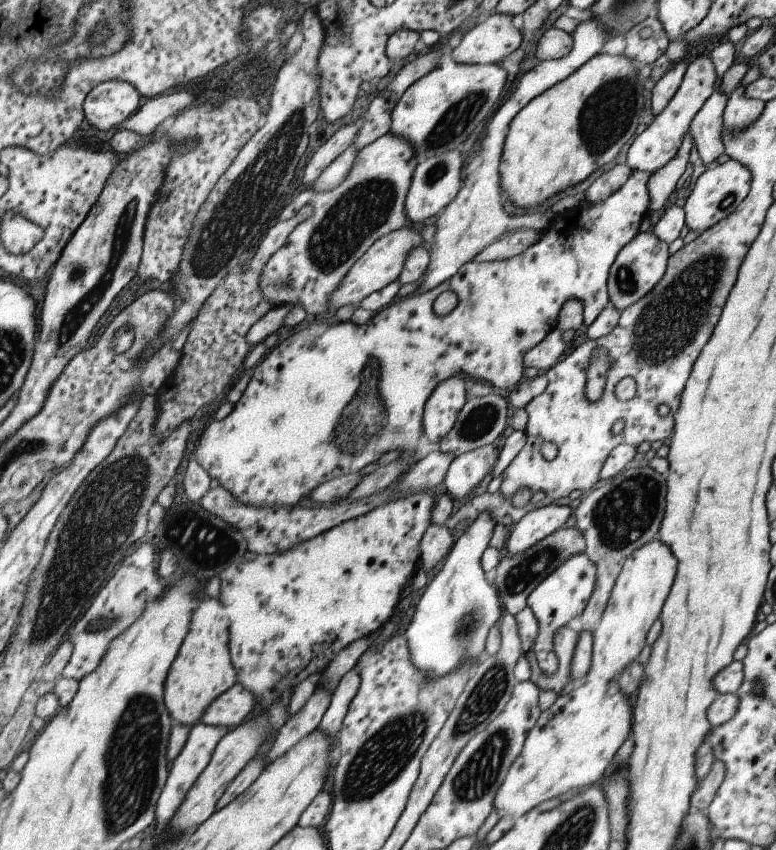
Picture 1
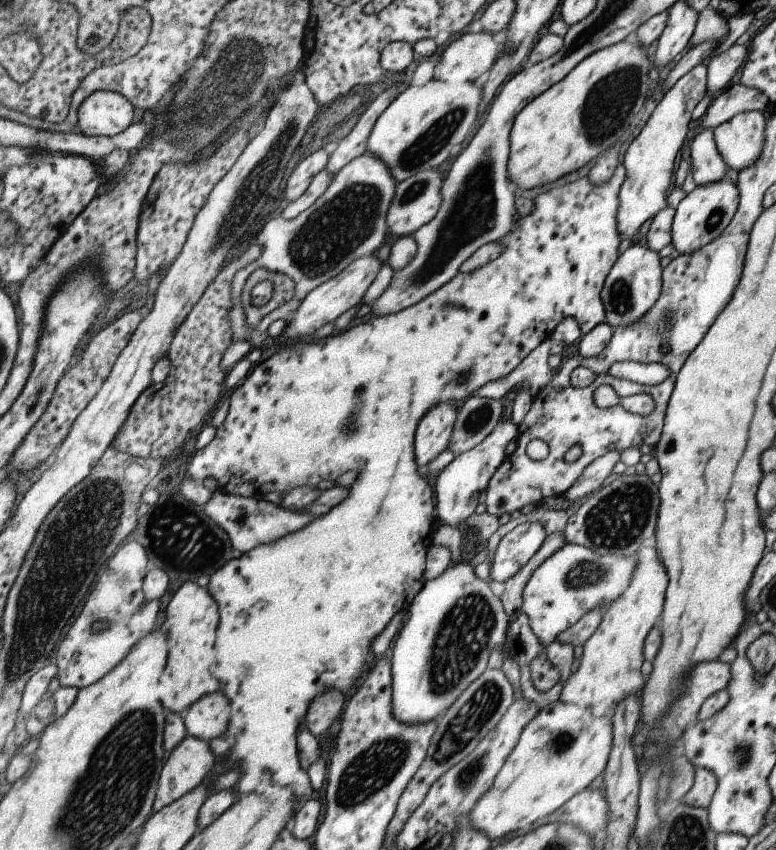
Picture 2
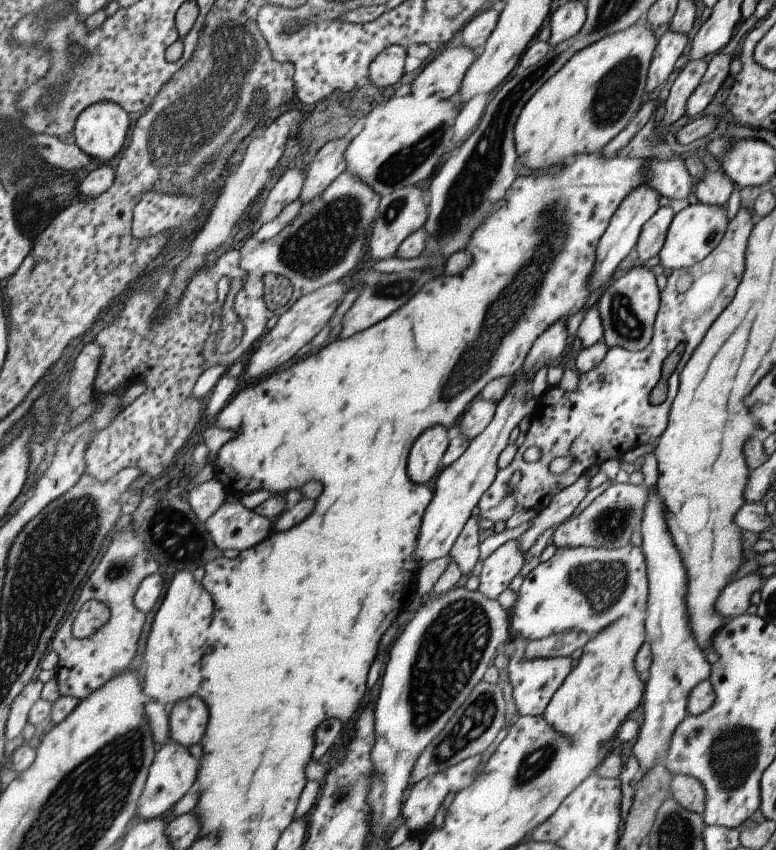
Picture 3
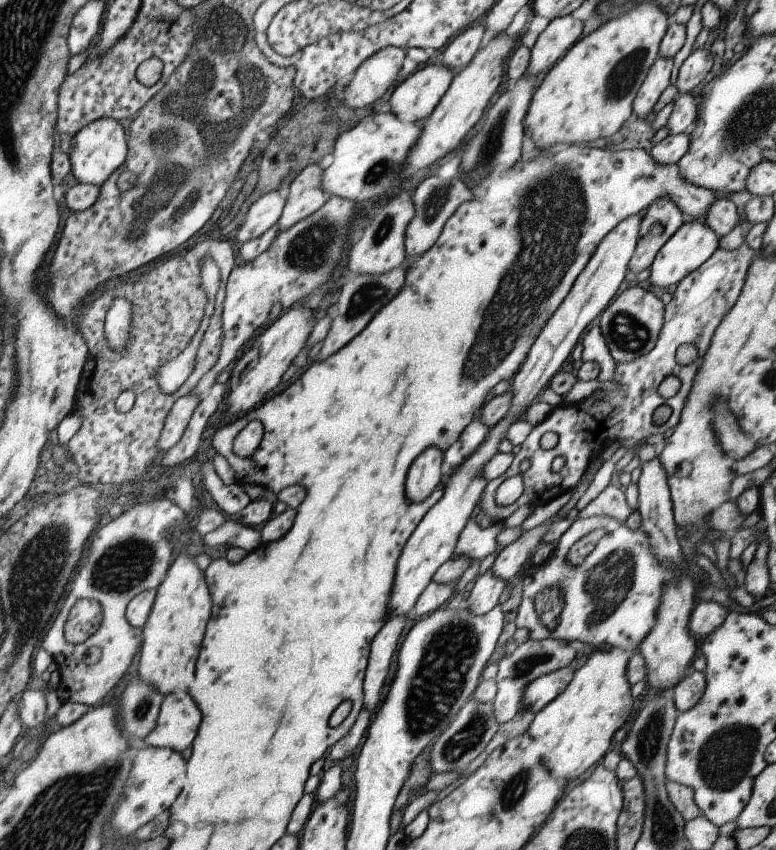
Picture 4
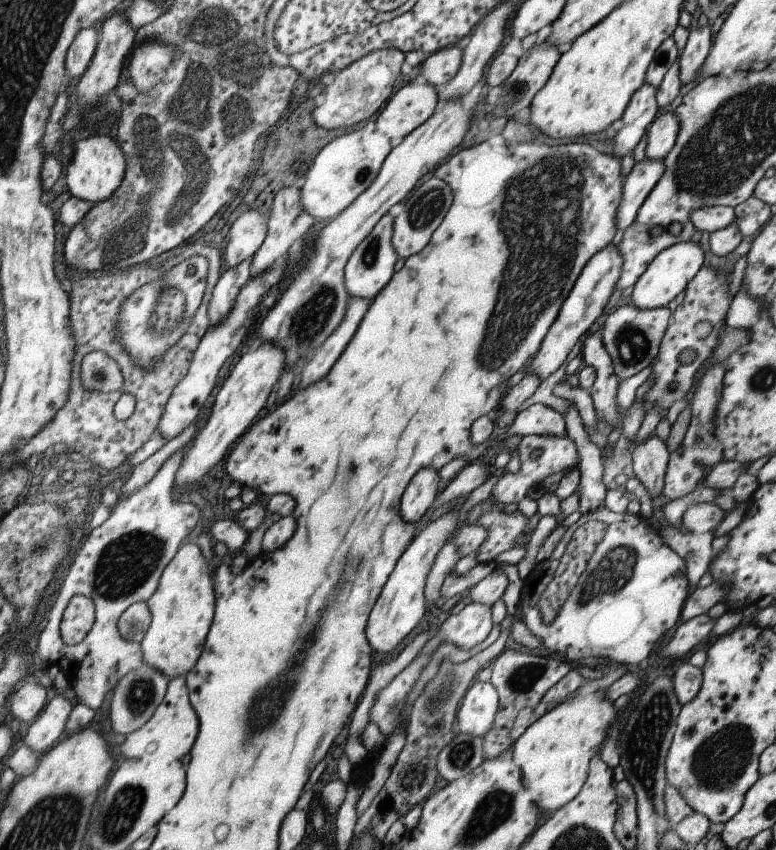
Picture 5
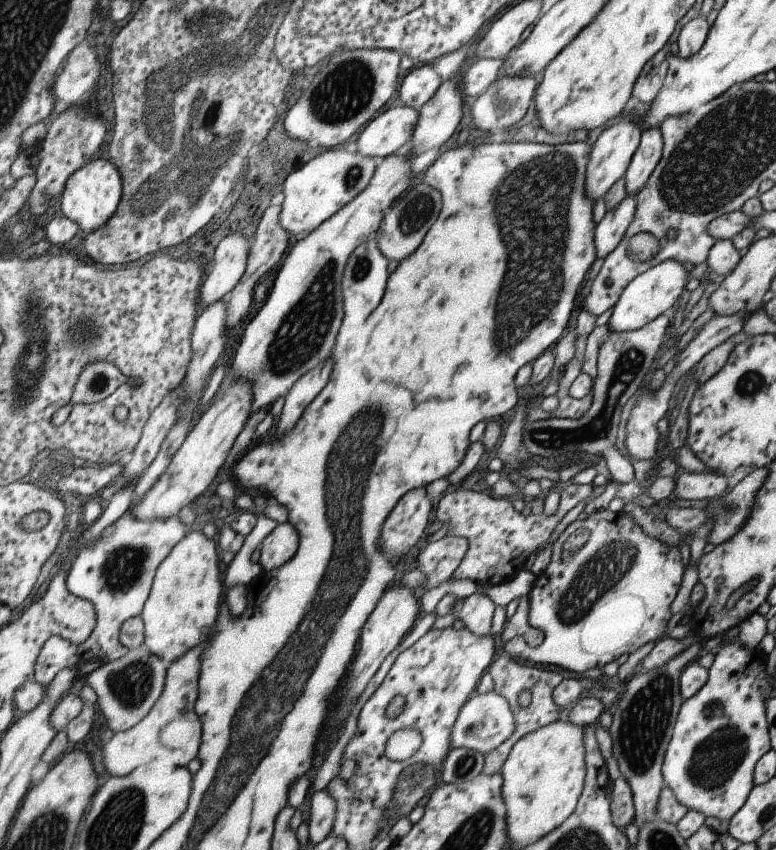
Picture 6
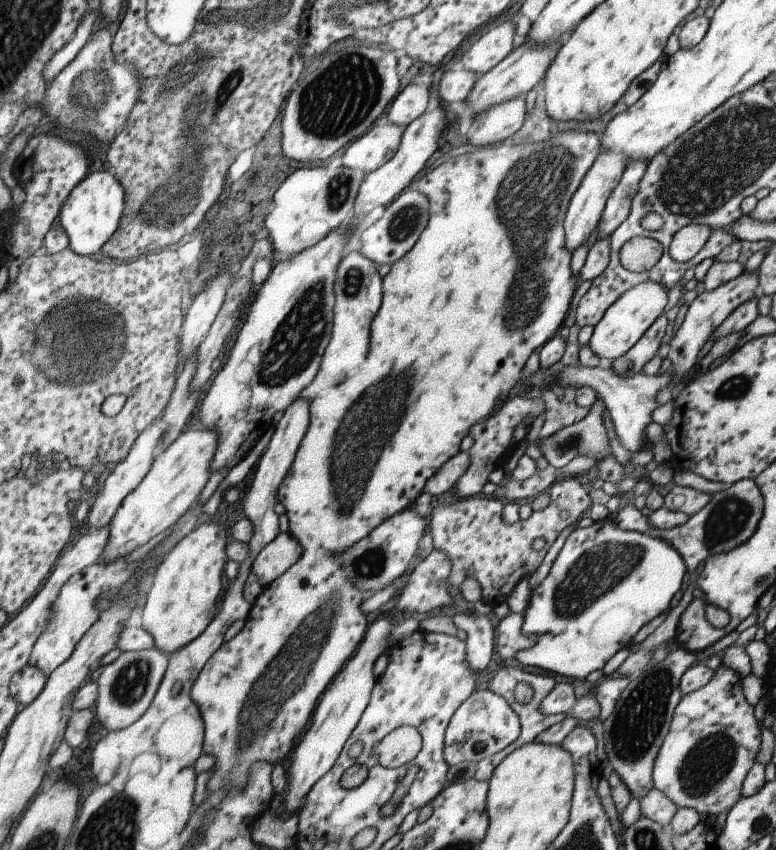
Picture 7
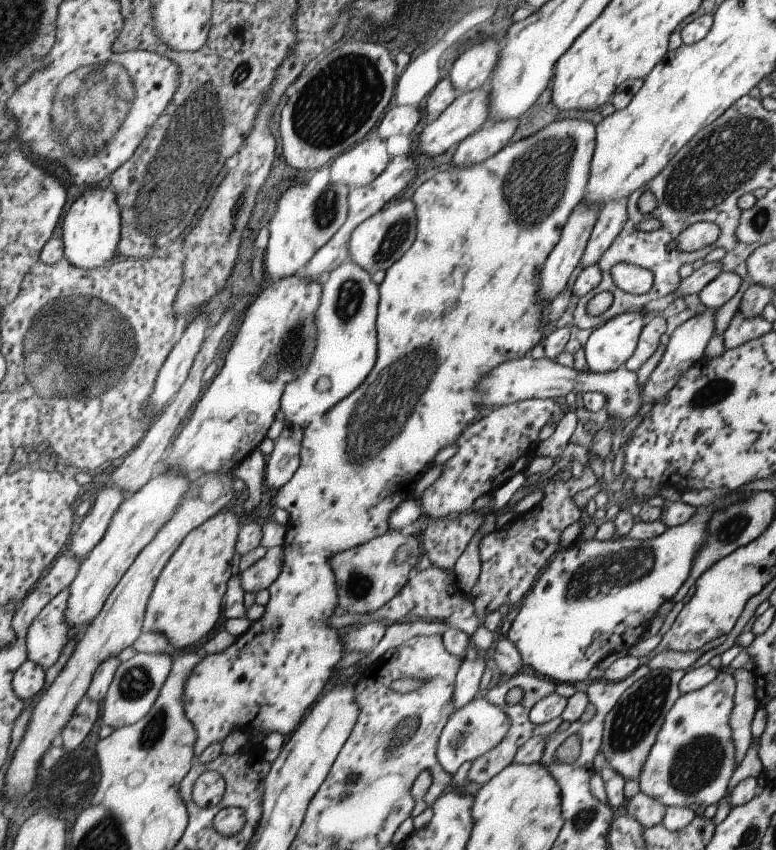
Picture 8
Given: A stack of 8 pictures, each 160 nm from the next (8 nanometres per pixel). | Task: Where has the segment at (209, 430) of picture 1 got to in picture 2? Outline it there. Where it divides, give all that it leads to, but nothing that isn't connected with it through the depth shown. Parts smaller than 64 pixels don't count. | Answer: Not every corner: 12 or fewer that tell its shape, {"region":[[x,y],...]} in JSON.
{"region":[[625,175],[258,362],[187,475],[343,504],[213,574],[241,796],[425,581],[435,403],[604,322]]}

